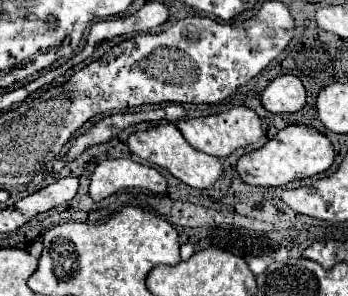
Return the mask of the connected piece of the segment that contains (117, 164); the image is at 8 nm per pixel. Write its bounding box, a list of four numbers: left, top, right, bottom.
[90,159,166,201]

